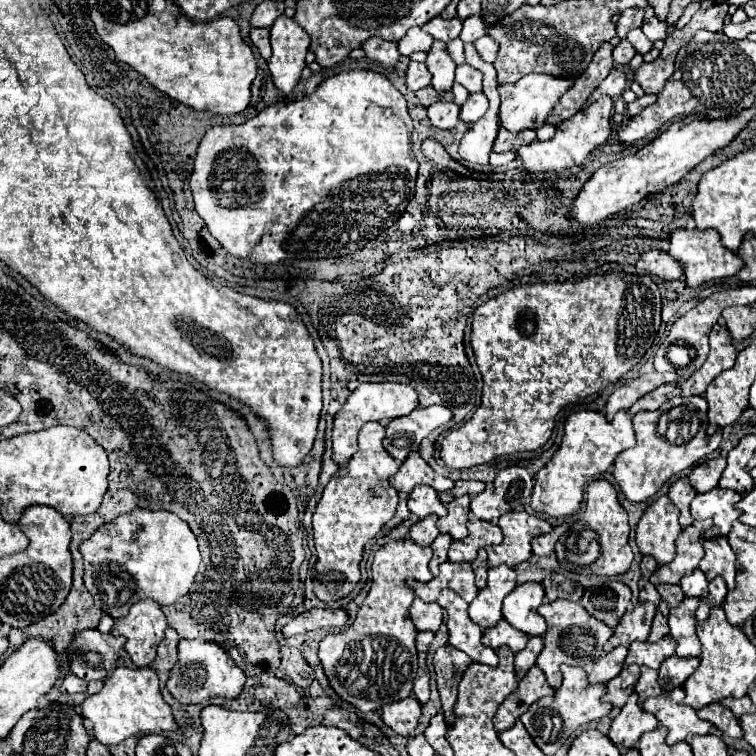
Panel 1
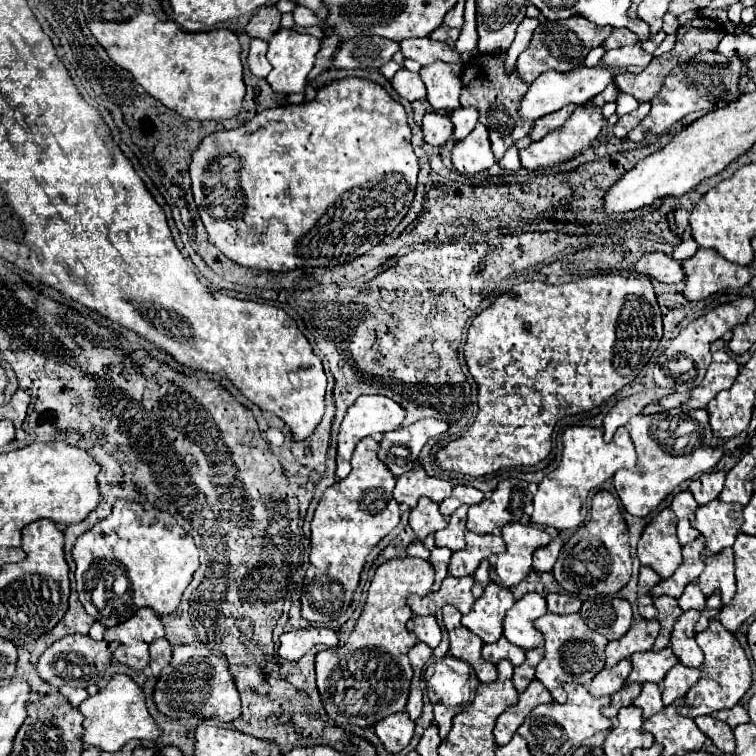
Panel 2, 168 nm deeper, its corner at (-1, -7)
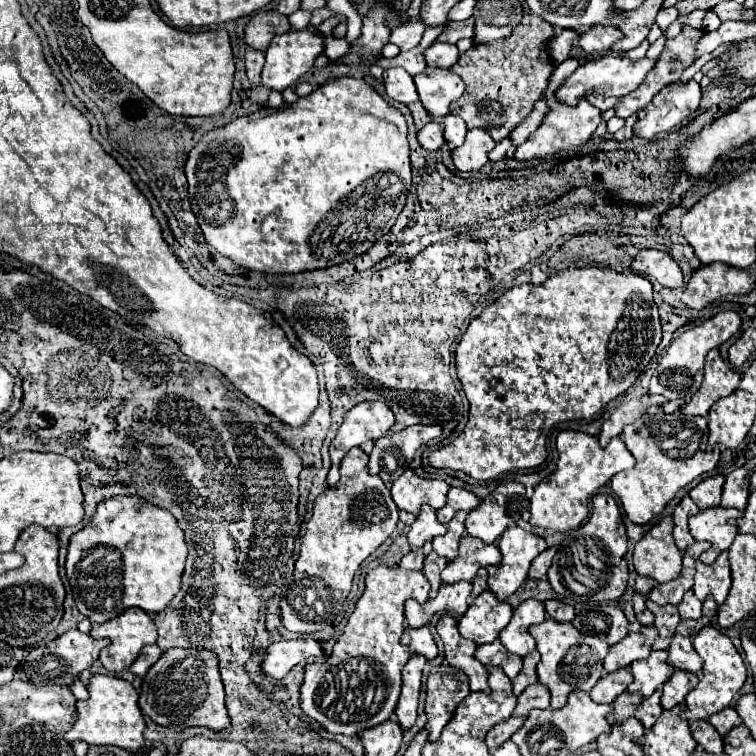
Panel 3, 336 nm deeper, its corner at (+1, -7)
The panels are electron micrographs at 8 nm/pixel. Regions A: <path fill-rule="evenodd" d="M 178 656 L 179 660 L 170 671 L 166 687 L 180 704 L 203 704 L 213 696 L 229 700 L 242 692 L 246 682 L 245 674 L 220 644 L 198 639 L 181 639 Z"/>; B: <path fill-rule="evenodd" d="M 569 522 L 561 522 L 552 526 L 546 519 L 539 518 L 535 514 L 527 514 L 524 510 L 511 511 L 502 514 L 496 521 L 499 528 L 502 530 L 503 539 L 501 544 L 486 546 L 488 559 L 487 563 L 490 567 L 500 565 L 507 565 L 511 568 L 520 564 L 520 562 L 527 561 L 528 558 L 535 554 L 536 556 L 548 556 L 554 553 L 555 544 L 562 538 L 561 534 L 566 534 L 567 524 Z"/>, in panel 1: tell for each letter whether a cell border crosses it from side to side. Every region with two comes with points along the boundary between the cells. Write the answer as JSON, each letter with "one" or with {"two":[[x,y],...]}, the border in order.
{"A":"one","B":{"two":[[554,526],[546,533],[537,536],[530,543],[532,553]]}}

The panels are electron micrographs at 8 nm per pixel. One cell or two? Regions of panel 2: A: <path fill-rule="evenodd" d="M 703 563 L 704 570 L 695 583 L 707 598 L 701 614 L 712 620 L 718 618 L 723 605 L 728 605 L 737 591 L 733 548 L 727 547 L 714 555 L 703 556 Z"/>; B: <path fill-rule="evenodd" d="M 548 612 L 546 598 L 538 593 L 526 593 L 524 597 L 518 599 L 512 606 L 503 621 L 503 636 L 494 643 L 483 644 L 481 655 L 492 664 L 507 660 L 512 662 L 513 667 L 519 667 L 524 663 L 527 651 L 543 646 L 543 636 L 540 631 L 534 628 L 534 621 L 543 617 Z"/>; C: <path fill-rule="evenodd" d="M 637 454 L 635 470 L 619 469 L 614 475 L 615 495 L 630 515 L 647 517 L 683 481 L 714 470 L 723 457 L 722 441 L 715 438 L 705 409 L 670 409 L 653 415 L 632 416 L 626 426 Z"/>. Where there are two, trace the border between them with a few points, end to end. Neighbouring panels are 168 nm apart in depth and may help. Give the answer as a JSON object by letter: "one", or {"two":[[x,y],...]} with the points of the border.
{"A":{"two":[[707,598],[717,591],[722,606]]},"B":{"two":[[503,636],[515,646],[520,646],[526,651]]},"C":"one"}

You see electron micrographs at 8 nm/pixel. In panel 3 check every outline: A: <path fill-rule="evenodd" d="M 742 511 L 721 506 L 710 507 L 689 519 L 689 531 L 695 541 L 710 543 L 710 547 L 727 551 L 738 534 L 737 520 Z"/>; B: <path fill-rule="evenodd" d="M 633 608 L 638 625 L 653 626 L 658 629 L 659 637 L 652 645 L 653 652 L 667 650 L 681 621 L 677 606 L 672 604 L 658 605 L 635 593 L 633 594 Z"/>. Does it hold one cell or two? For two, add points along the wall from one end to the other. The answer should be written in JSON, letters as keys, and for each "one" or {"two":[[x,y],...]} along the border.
{"A":"one","B":{"two":[[645,598],[644,604],[654,617],[653,625]]}}

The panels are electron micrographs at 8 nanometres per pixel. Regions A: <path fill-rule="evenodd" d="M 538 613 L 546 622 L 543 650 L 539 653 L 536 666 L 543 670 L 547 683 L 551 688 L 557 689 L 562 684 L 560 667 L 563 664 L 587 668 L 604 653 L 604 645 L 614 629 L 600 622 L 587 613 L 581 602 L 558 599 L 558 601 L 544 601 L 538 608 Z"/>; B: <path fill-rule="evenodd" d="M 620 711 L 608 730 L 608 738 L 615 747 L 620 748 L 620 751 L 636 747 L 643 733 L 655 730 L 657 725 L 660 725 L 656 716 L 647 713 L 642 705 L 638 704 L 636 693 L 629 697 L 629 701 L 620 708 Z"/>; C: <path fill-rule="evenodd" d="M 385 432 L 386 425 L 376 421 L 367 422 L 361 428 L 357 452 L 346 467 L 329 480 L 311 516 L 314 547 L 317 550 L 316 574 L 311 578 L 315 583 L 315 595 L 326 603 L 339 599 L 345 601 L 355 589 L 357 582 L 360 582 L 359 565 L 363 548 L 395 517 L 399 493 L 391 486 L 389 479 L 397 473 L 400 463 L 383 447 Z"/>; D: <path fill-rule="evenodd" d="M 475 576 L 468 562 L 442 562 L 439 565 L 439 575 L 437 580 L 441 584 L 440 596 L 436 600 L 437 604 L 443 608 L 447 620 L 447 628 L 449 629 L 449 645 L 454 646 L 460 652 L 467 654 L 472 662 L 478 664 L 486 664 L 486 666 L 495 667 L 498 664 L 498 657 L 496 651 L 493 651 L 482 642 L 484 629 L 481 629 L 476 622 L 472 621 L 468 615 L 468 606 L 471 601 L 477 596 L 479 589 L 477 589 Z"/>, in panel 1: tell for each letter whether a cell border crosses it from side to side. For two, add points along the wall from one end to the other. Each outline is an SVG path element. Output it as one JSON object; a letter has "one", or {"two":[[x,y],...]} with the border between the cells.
{"A":"one","B":"one","C":"one","D":{"two":[[444,589],[446,587],[451,588],[468,603]]}}

